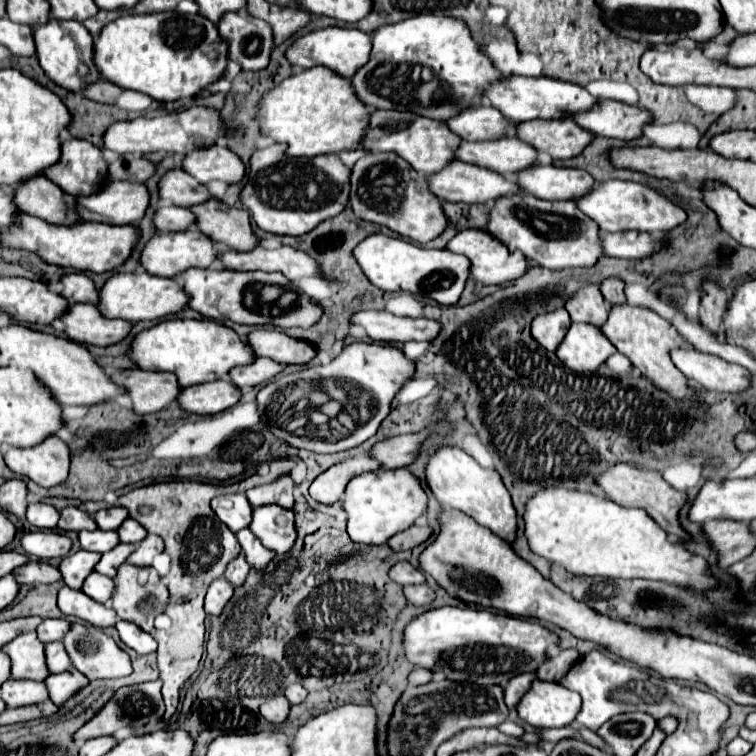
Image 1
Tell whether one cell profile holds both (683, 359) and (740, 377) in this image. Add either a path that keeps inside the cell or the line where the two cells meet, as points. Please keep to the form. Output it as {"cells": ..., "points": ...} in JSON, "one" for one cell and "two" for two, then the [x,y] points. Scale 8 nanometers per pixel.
{"cells":"one","points":[[712,377]]}

